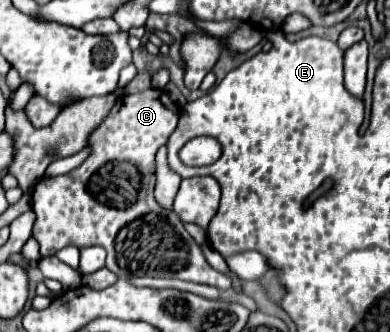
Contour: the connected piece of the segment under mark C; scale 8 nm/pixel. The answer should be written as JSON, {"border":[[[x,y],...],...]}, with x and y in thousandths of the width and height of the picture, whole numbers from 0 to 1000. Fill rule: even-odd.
{"border":[[[379,268],[349,286],[313,286],[303,292],[297,316],[287,322],[282,346],[267,358],[267,370],[231,407],[231,473],[195,509],[185,509],[169,527],[149,533],[113,533],[103,551],[92,551],[82,581],[82,630],[92,642],[87,666],[87,720],[103,732],[103,774],[138,774],[159,744],[190,738],[200,750],[256,738],[272,750],[272,804],[297,822],[303,834],[431,834],[431,840],[467,840],[492,852],[523,852],[559,864],[564,877],[590,870],[590,840],[554,810],[544,810],[513,744],[497,732],[497,720],[477,702],[462,654],[441,636],[415,630],[390,587],[395,563],[395,467],[410,437],[426,431],[431,407],[446,395],[462,352],[462,322],[441,310],[426,274],[410,268]],[[333,515],[354,515],[354,545],[344,545],[349,569],[349,605],[313,630],[303,623],[303,599],[344,593],[338,581],[338,545],[344,533],[328,533]]]}

